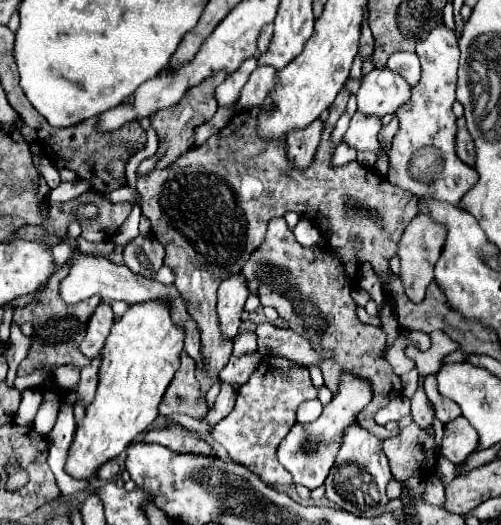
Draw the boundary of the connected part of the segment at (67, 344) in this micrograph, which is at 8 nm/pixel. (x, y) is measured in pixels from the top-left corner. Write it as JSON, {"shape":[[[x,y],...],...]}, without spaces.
{"shape":[[[64,264],[56,274],[52,274],[54,282],[48,280],[48,286],[44,288],[44,292],[38,294],[38,298],[32,304],[14,310],[14,324],[22,326],[30,322],[34,326],[32,346],[28,350],[28,356],[18,366],[18,376],[26,376],[36,370],[52,372],[58,366],[66,366],[66,364],[72,364],[76,368],[84,368],[90,364],[90,360],[84,354],[80,354],[80,342],[86,334],[86,326],[88,326],[88,318],[92,316],[92,310],[96,310],[96,306],[100,304],[100,296],[92,296],[74,306],[68,306],[58,292],[58,284],[66,274],[68,274],[68,264]]]}

